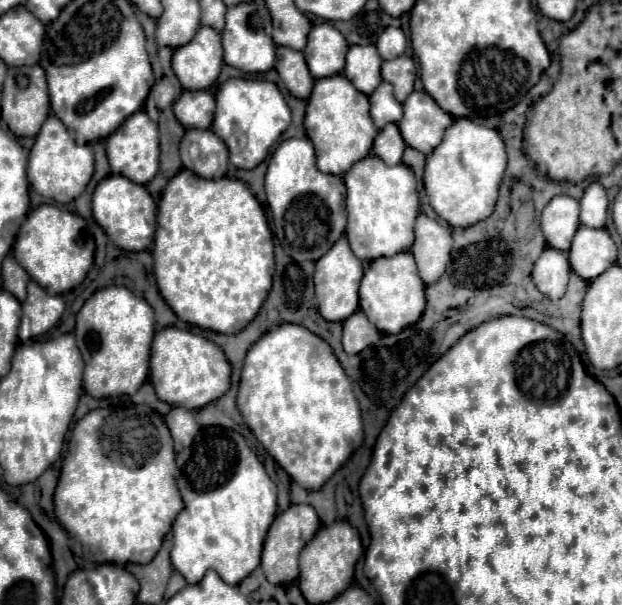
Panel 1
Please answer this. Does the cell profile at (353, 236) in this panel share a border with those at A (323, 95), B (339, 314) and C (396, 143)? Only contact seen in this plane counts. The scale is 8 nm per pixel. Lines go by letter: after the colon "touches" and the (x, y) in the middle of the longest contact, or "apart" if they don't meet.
A: touches (355, 162)
B: touches (353, 251)
C: touches (383, 160)

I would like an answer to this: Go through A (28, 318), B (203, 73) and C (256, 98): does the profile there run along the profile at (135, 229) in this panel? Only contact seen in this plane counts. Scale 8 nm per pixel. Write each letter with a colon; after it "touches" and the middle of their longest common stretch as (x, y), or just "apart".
A: apart
B: apart
C: apart

